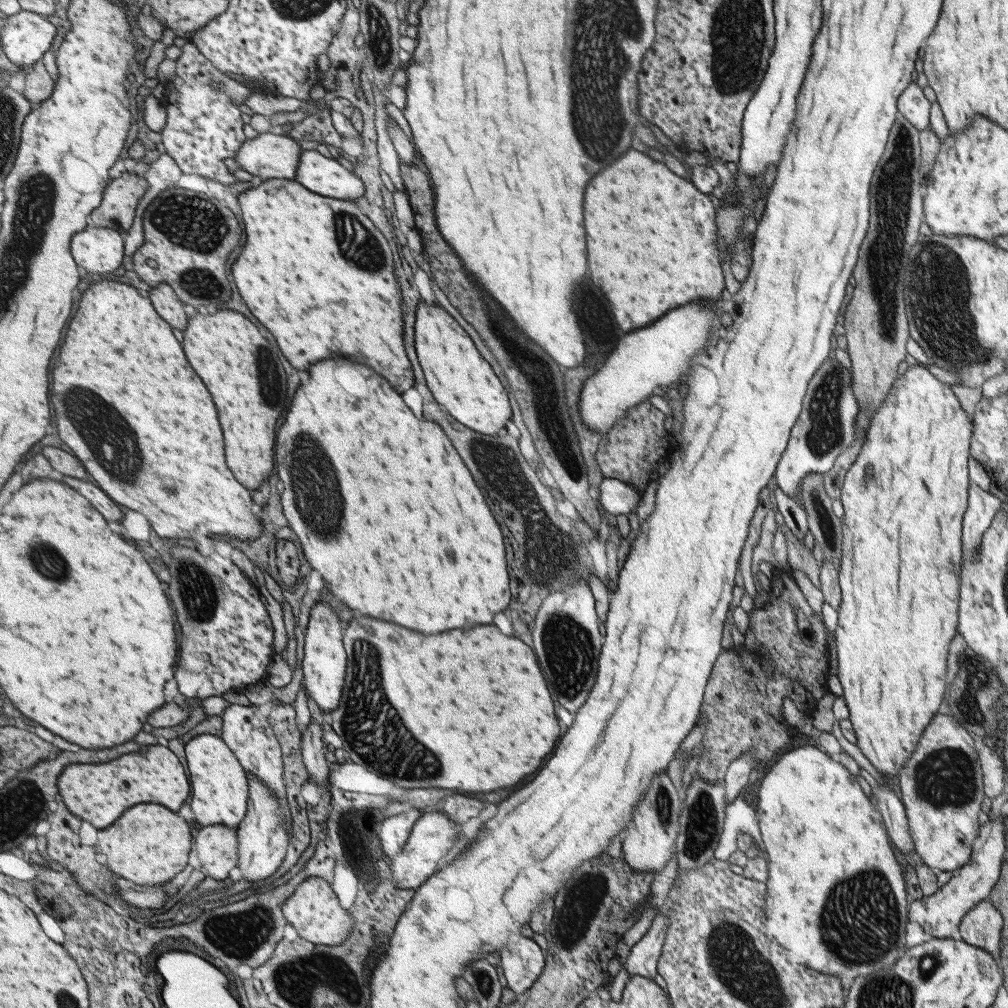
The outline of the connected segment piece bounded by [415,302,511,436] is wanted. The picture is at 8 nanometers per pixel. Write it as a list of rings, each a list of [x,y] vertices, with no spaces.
[[[423,302],[417,306],[415,352],[429,392],[459,424],[487,436],[501,431],[505,422],[511,418],[507,392],[499,384],[489,364],[477,354],[469,336],[449,314],[445,314],[445,310],[437,306],[425,306]]]

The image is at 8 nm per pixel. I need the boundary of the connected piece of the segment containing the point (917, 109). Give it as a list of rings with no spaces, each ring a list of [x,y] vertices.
[[[909,84],[897,99],[900,114],[917,130],[928,129],[929,108],[930,103],[924,98],[922,89],[917,84]]]

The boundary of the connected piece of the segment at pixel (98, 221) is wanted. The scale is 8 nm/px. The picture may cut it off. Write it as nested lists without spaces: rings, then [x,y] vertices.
[[[129,171],[111,180],[109,188],[105,189],[103,203],[92,212],[93,225],[126,234],[133,224],[139,200],[145,196],[147,188],[149,182],[142,175]]]

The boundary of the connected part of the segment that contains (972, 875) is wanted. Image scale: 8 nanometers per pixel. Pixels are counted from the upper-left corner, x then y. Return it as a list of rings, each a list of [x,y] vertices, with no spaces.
[[[997,816],[995,820],[987,820],[981,824],[977,837],[972,843],[972,854],[965,866],[955,871],[955,876],[945,881],[938,891],[909,903],[909,921],[919,923],[925,933],[935,938],[951,937],[951,932],[959,928],[961,917],[969,911],[975,903],[988,898],[989,890],[999,879],[999,869],[1004,858],[1003,819]]]

